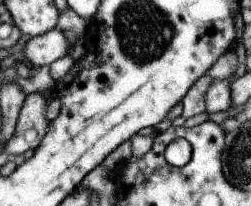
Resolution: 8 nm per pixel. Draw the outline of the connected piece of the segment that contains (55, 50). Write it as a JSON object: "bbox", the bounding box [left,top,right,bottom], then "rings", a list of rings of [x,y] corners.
{"bbox":[22,30,72,67],"rings":[[[48,30],[39,36],[32,36],[22,50],[24,62],[36,67],[50,65],[58,58],[68,57],[72,49],[70,41],[62,30]]]}

